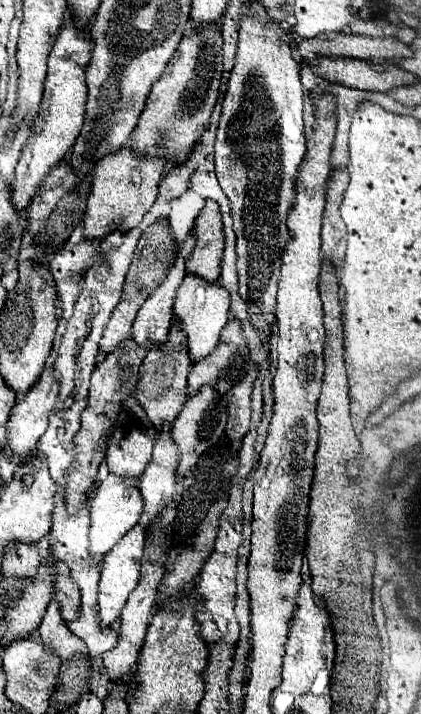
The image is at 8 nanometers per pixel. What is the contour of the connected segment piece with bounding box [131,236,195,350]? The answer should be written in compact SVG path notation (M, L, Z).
M189 236L169 270L163 284L143 302L143 306L137 312L137 318L133 322L133 334L131 338L141 346L143 350L159 348L167 342L171 320L173 320L173 300L177 294L177 288L181 286L185 278L185 260L191 254L195 246L195 240Z

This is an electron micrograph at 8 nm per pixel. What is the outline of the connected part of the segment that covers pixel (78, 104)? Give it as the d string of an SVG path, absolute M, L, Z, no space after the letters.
M67 20L57 36L57 42L49 54L49 70L45 78L45 94L41 100L39 114L33 124L33 132L21 150L19 164L15 168L13 180L13 204L15 210L21 214L39 192L39 186L47 178L49 170L61 164L63 156L69 152L71 144L79 136L83 126L83 110L85 110L85 66L91 58L91 42L89 30L77 30L71 20Z

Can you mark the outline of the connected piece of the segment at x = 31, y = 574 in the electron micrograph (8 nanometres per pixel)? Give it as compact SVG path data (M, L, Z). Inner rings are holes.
M17 544L7 550L7 556L1 564L1 572L5 578L27 578L27 582L31 582L31 578L35 578L39 570L39 564L41 560L37 546Z

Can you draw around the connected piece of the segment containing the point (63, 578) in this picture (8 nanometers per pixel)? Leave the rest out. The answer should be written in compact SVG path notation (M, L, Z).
M63 562L55 564L53 594L55 594L53 598L59 602L63 620L75 620L79 612L79 588L73 584L69 576L69 568Z

